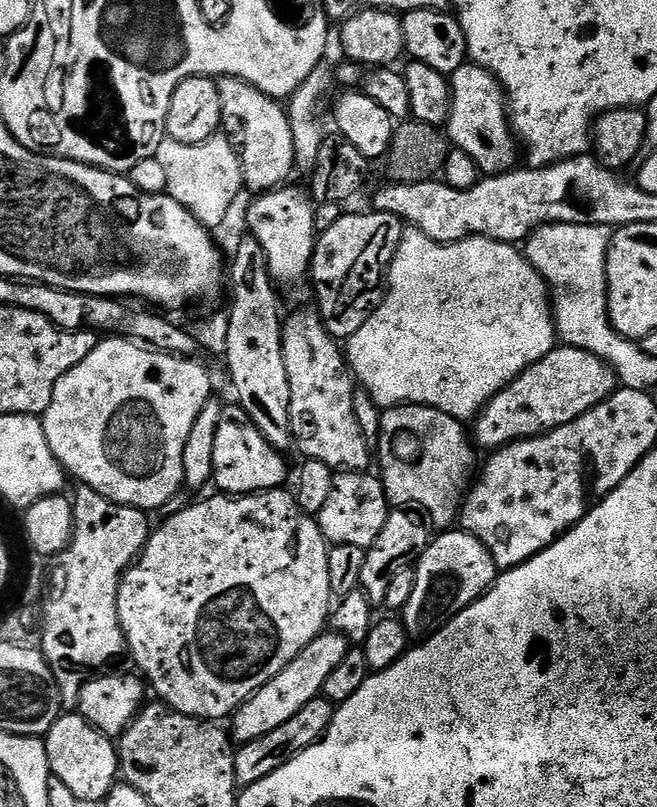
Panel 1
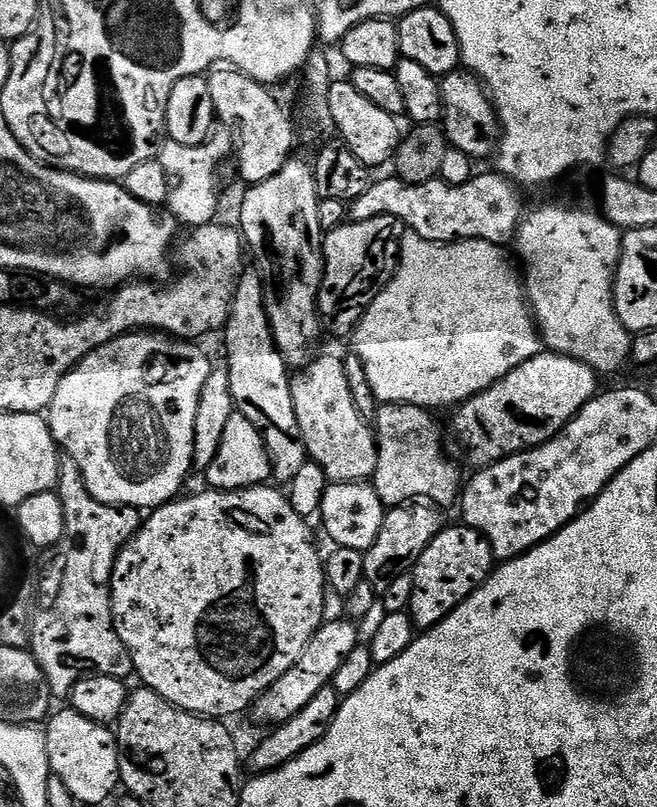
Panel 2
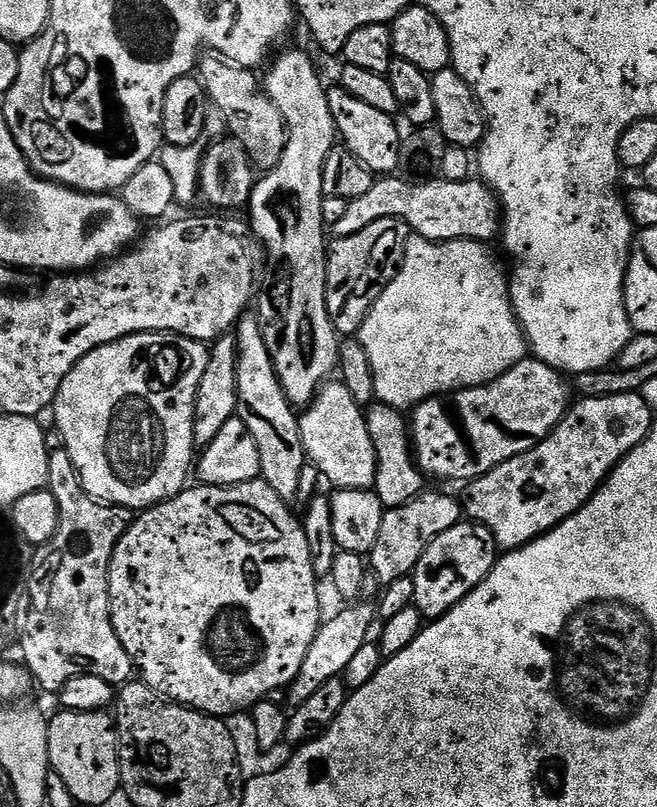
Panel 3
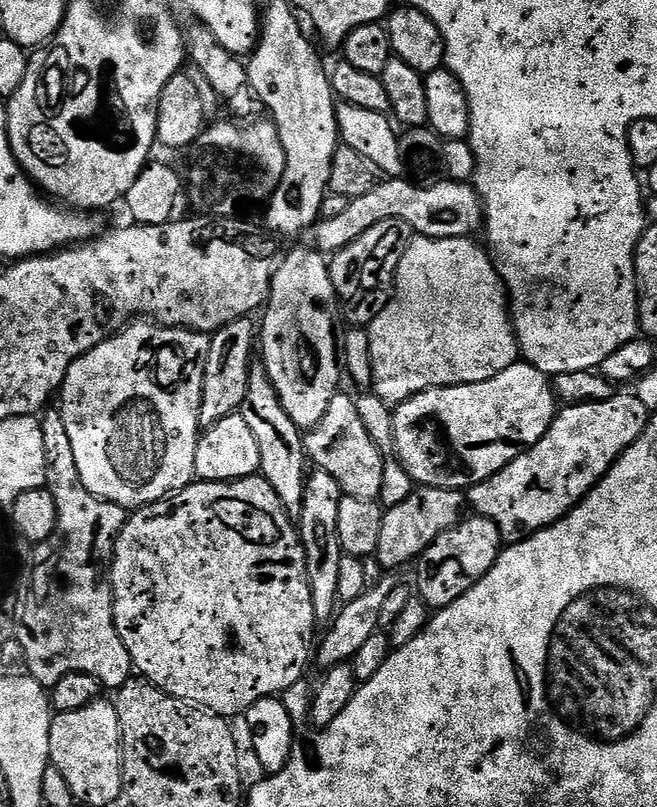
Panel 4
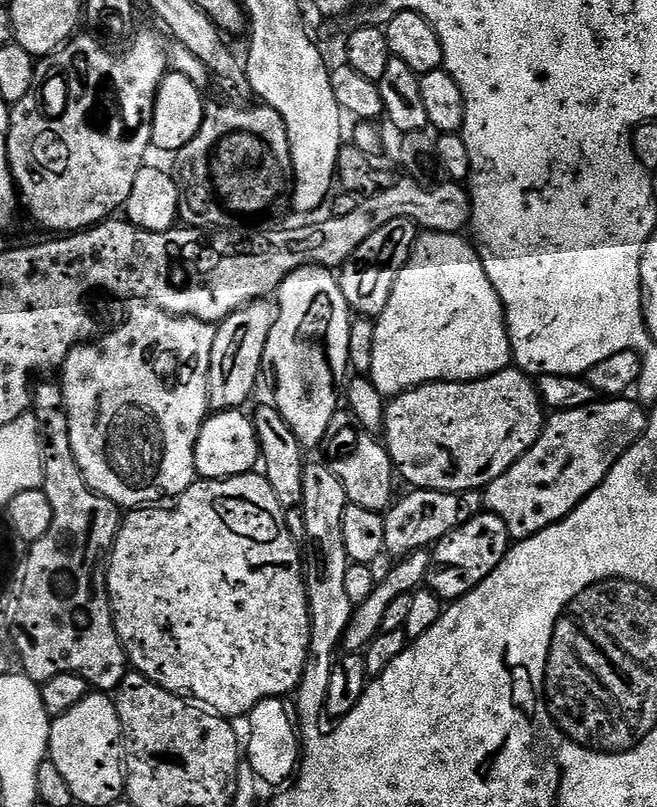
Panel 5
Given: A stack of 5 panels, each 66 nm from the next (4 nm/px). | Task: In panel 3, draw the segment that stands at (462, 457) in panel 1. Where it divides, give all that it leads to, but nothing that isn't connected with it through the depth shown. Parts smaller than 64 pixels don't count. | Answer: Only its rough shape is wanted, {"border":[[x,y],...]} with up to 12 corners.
{"border":[[366,412],[385,509],[425,491],[405,413]]}

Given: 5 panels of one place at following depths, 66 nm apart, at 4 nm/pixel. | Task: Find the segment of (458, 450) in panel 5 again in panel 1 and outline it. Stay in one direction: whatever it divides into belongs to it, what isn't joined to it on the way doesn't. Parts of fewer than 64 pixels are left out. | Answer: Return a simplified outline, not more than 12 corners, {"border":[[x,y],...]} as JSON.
{"border":[[557,346],[475,417],[481,449],[542,436],[598,406],[608,363]]}

